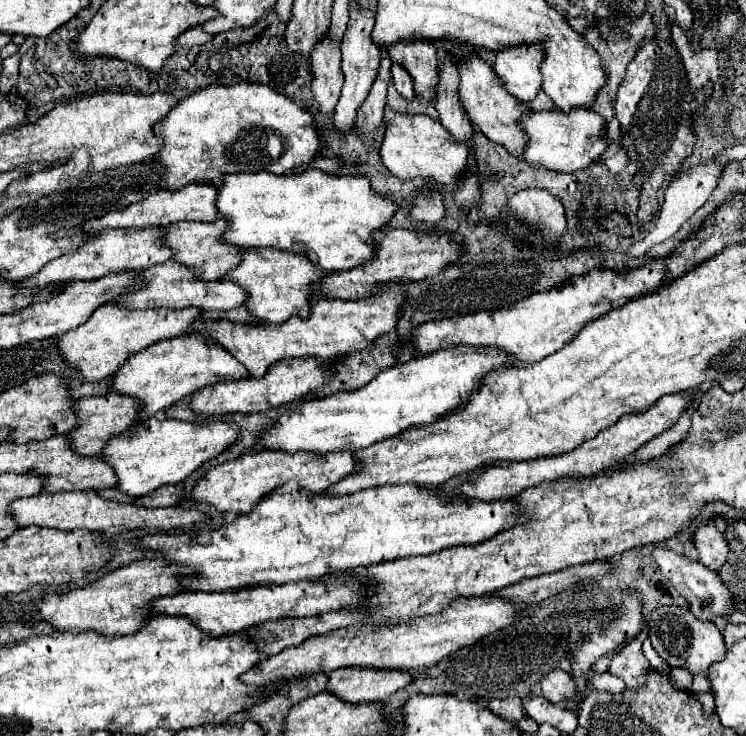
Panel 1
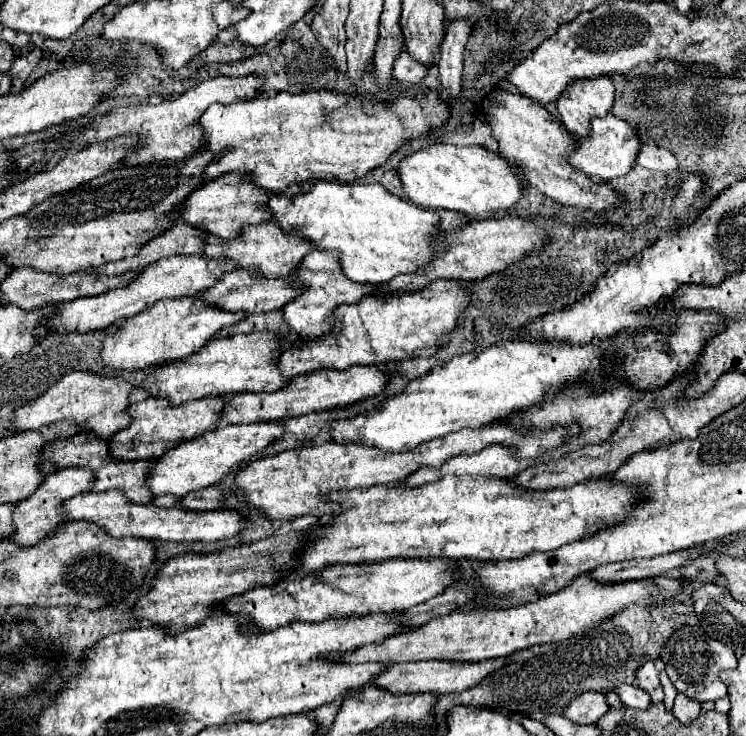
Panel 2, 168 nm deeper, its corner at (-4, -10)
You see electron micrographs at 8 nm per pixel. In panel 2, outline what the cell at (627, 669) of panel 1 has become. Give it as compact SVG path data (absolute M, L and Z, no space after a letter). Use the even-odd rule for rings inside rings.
M646 660L638 670L636 670L636 680L634 680L636 686L640 686L652 702L660 702L664 698L662 694L662 686L660 686L660 680L658 680L658 672L656 672L656 666L652 660Z

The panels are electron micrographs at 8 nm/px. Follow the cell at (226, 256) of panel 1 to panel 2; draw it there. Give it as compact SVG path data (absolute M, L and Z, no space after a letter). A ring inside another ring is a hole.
M262 222L256 226L244 226L242 232L232 240L222 240L216 236L204 238L204 250L202 254L206 258L228 258L236 264L236 268L254 268L256 274L264 278L276 278L286 276L290 268L294 268L294 260L302 260L306 252L310 252L310 244L302 244L302 240L294 240L294 236L282 236L278 232L278 226L274 222Z

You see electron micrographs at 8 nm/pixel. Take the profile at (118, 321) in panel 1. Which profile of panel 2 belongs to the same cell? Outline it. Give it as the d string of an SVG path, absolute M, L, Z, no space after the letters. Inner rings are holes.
M196 296L188 298L176 298L176 300L160 300L154 306L150 306L146 312L140 312L138 316L124 318L122 324L118 324L114 334L108 334L100 358L106 368L110 370L144 370L148 366L158 366L170 360L186 358L194 352L198 352L220 328L232 326L238 320L242 320L244 314L232 314L222 312L214 306L204 304Z

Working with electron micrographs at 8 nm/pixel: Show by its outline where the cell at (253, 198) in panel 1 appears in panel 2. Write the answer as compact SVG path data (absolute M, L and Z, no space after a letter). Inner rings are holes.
M318 180L308 192L300 192L296 196L288 194L270 196L270 200L264 204L264 210L272 214L272 222L278 224L286 236L298 236L310 242L318 250L340 252L340 270L346 278L354 282L366 282L366 284L388 282L398 274L416 272L418 266L426 264L434 254L430 242L434 240L436 234L438 216L426 208L416 206L410 200L386 192L384 186L380 184L360 184L360 182L340 184L340 182Z

